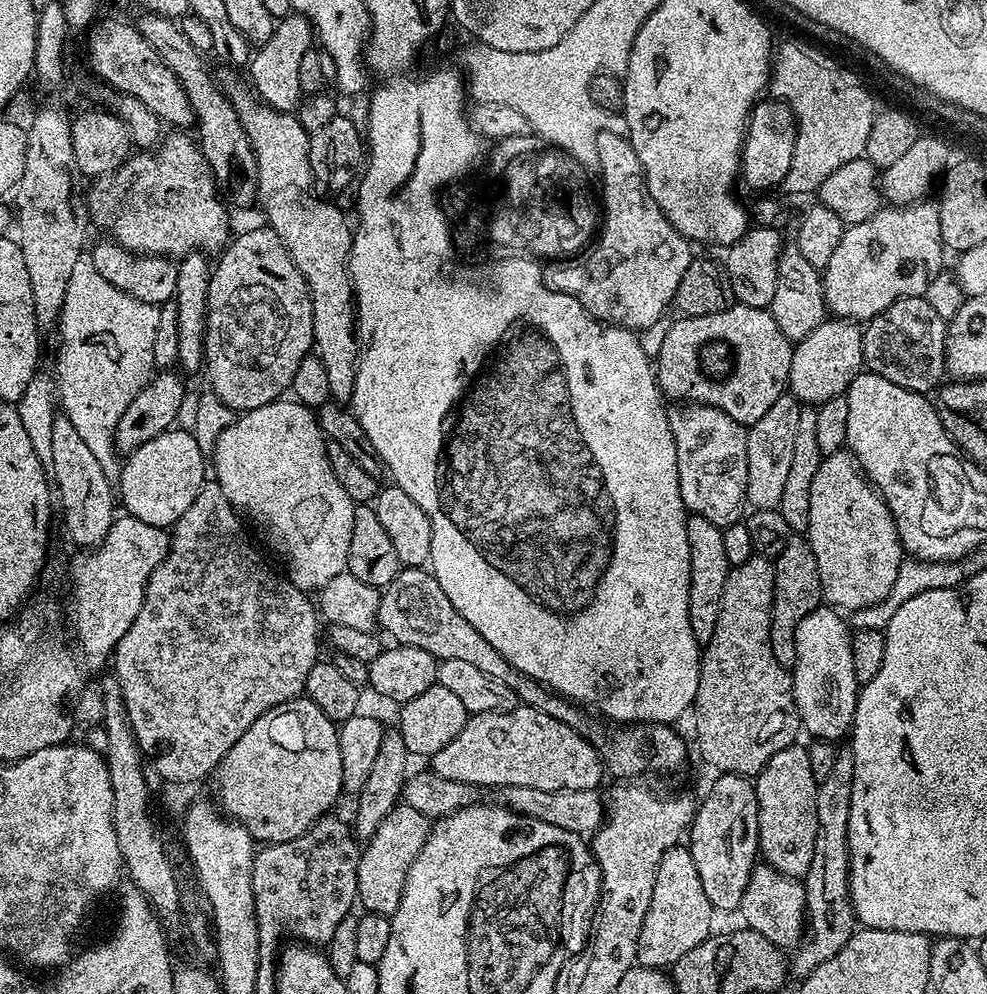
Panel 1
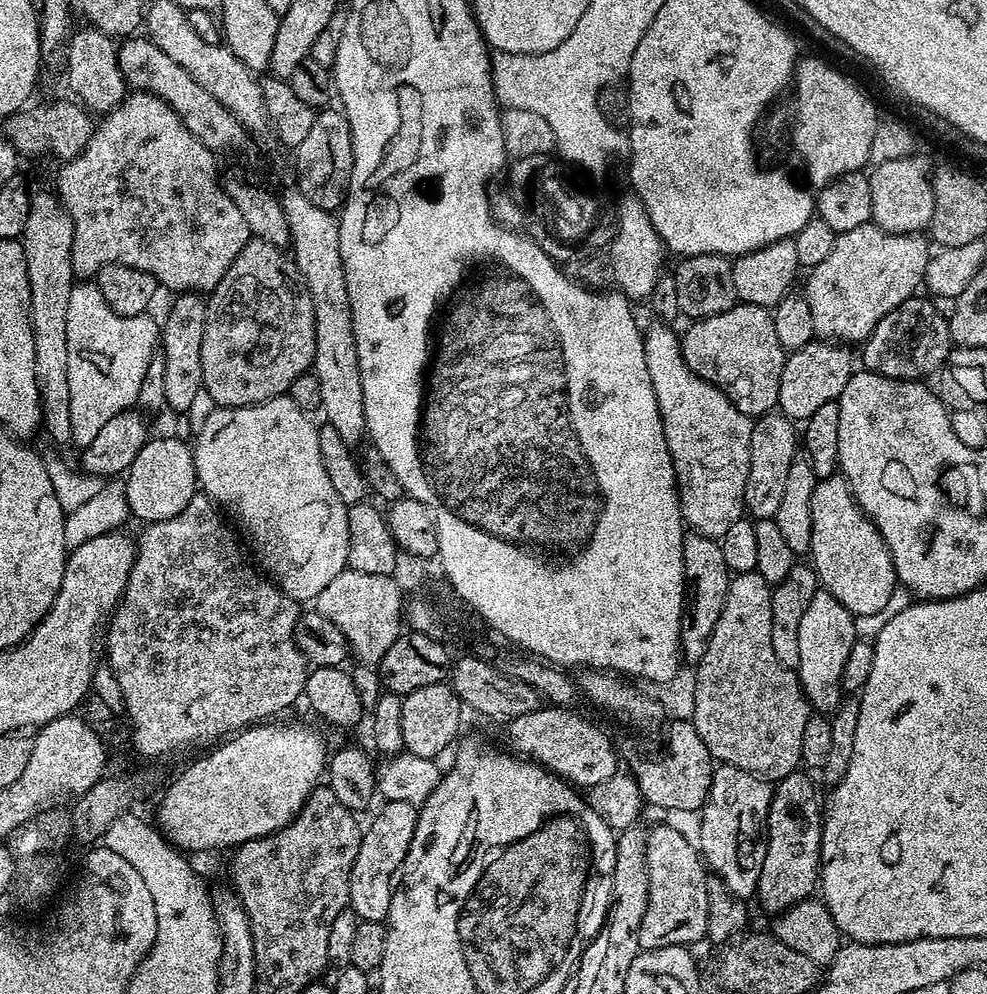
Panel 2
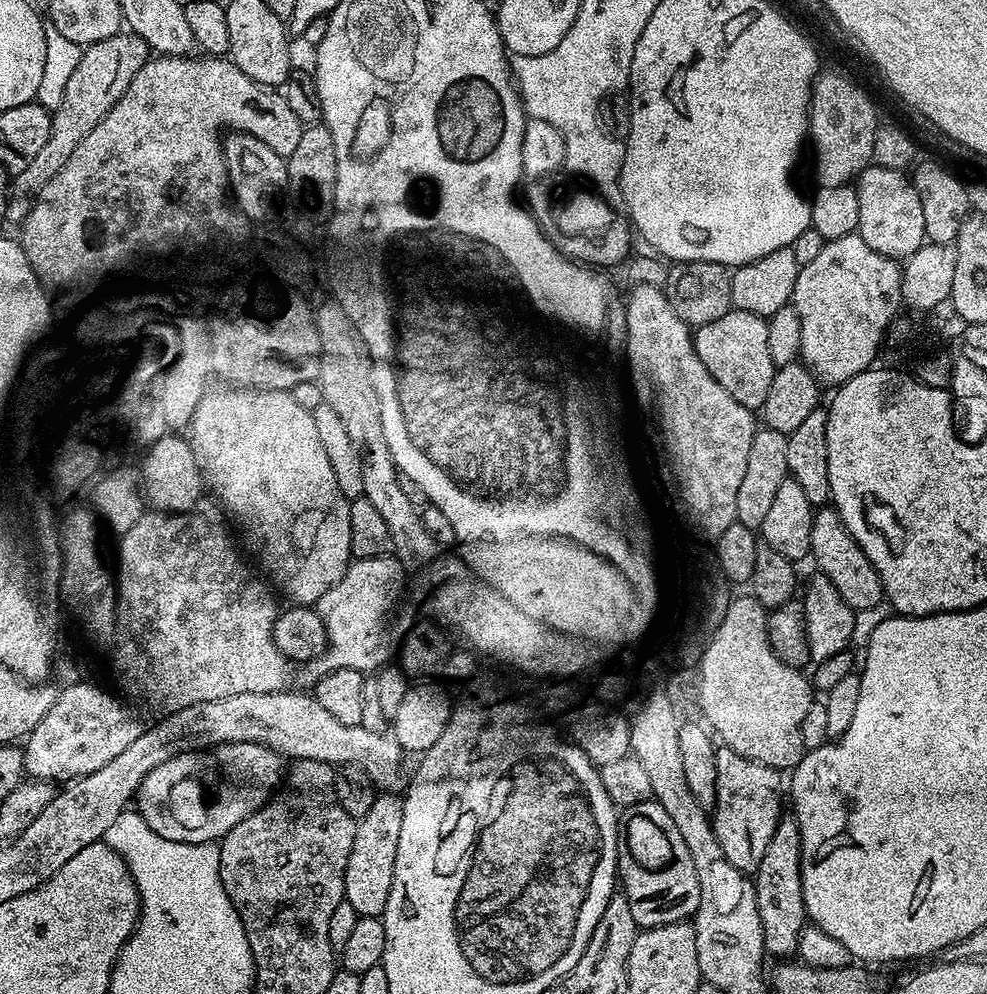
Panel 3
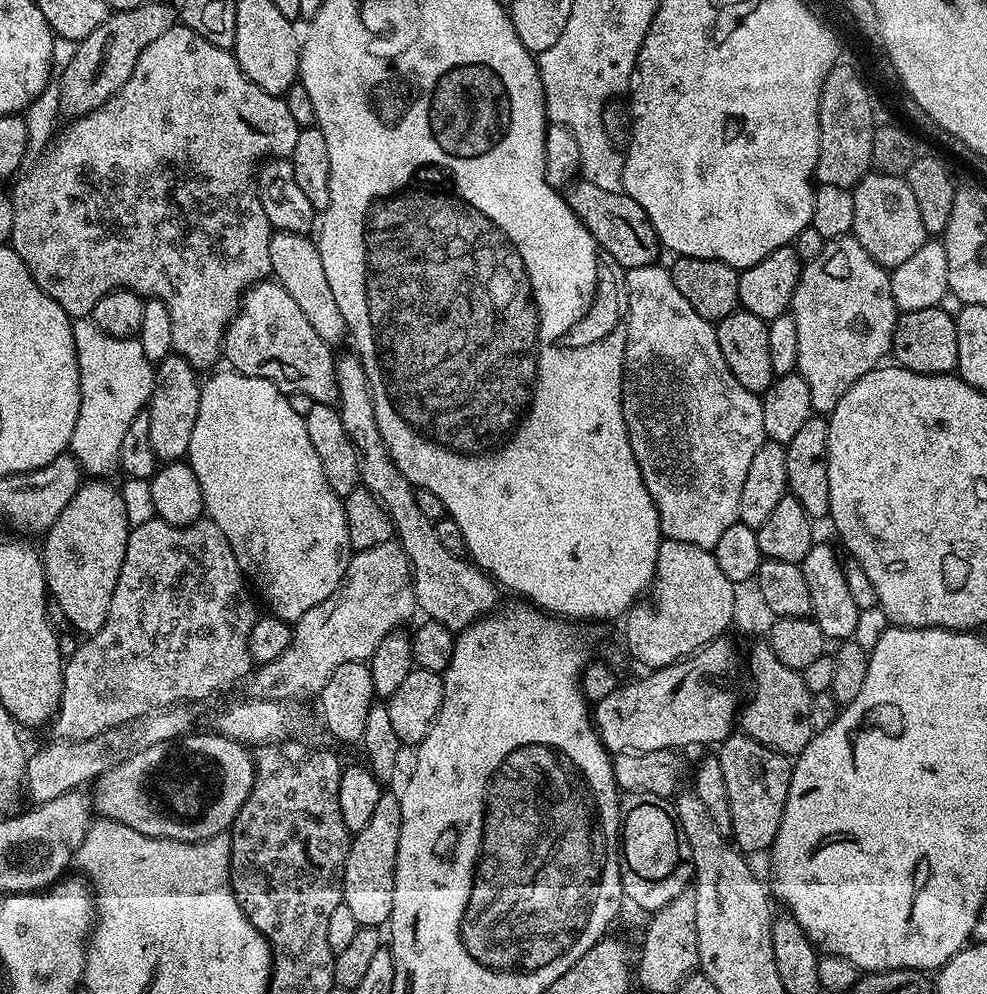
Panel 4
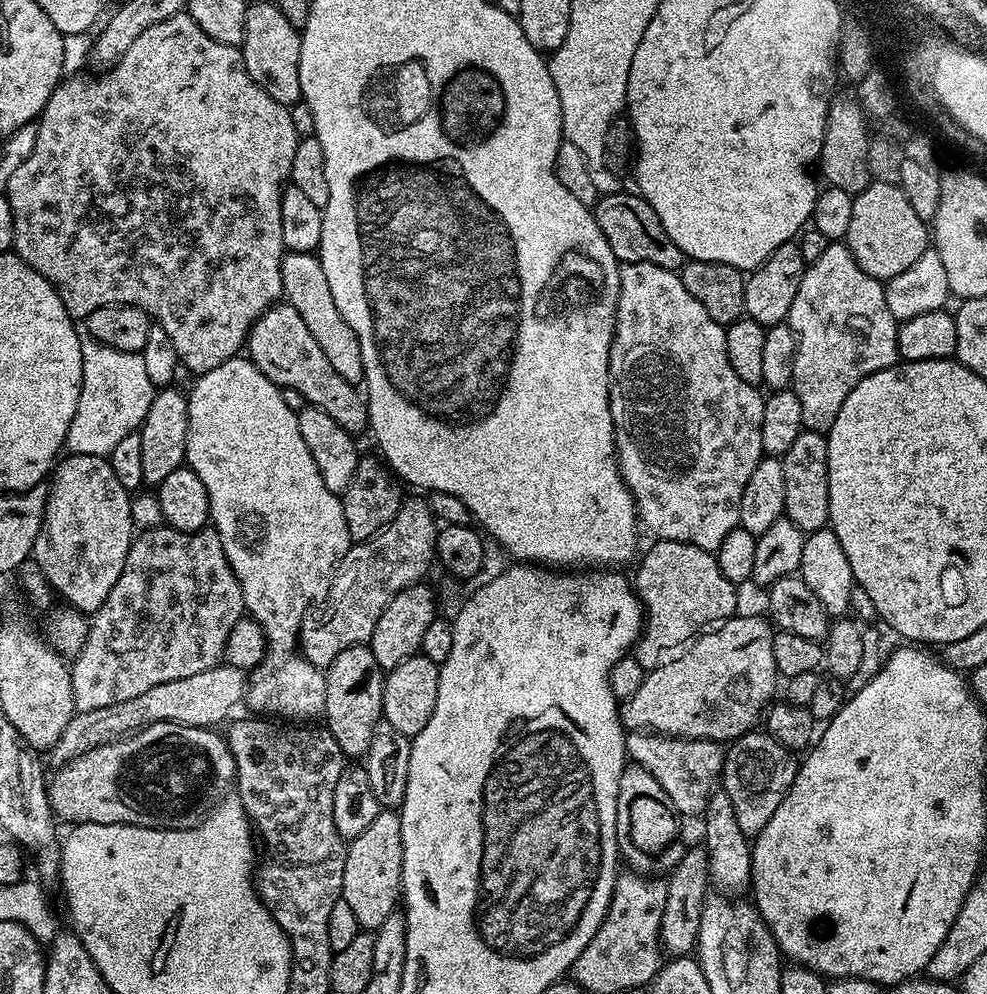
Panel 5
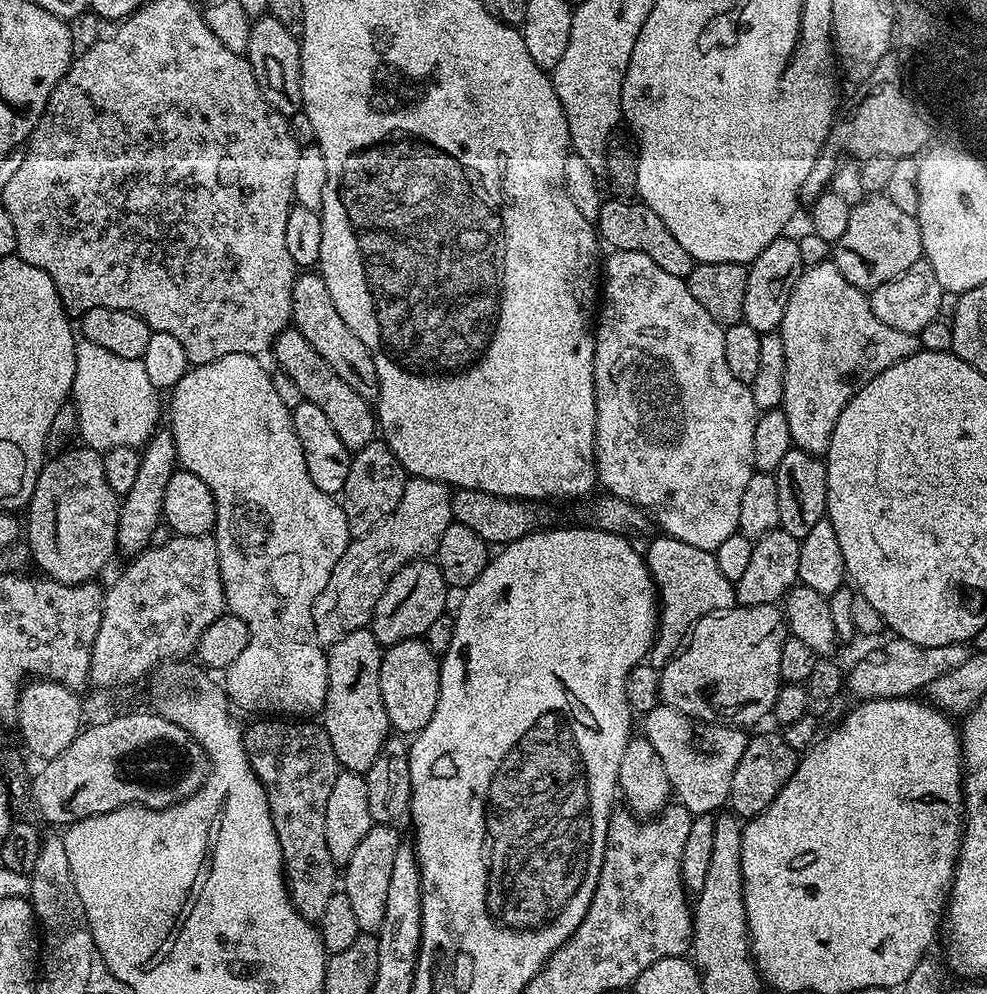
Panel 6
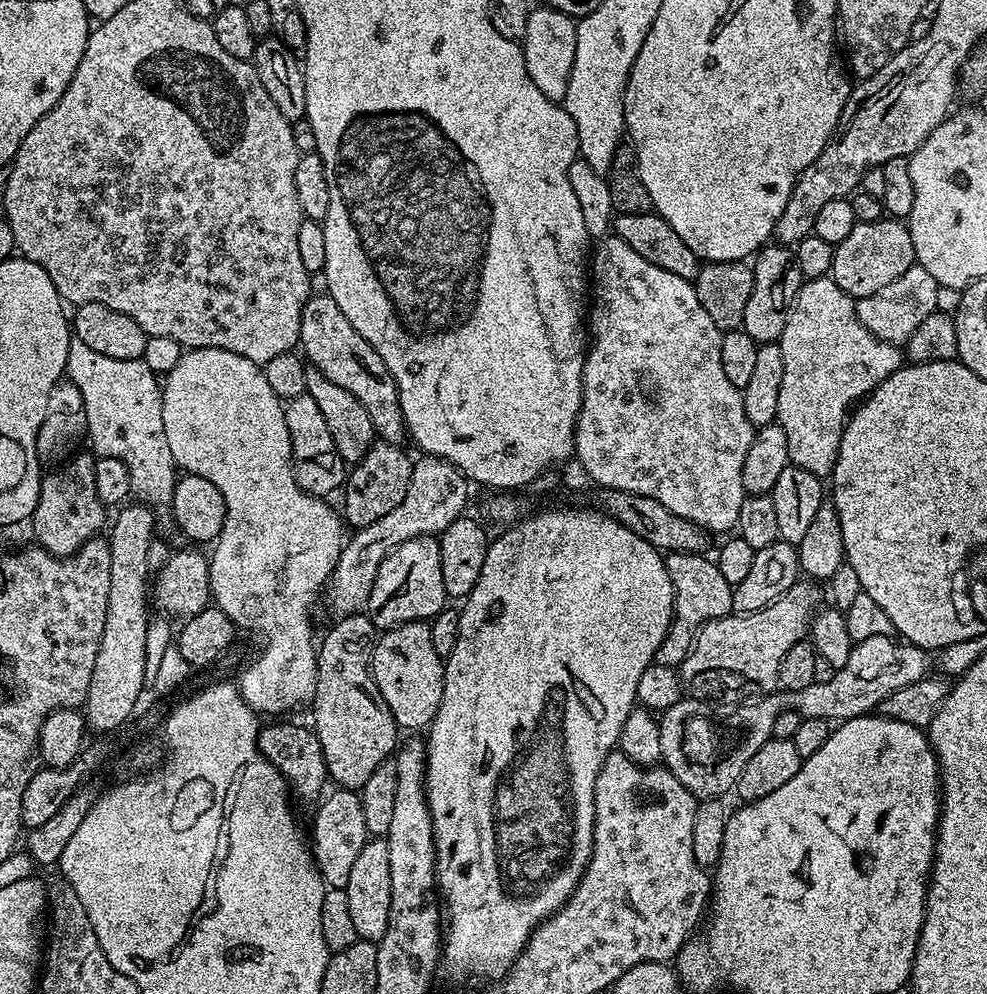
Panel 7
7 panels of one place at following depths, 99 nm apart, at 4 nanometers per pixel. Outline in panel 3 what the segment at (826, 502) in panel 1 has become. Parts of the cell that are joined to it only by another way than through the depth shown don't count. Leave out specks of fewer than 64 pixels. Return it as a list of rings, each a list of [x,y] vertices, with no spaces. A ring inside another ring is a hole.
[[[820,506],[815,509],[812,518],[812,551],[811,559],[816,559],[819,575],[830,578],[834,582],[834,590],[842,594],[842,602],[859,614],[862,610],[878,606],[884,600],[884,587],[878,578],[878,570],[866,558],[862,546],[854,540],[850,530],[842,522],[835,507]]]

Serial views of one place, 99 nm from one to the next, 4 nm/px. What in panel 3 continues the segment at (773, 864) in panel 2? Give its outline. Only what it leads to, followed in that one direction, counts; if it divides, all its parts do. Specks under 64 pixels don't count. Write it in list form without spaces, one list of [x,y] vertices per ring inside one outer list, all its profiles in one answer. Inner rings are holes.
[[[781,818],[776,824],[774,838],[770,838],[770,846],[766,846],[766,854],[754,873],[758,918],[762,918],[764,951],[769,957],[795,957],[800,950],[802,930],[809,923],[802,894],[801,846],[800,827],[796,819]]]

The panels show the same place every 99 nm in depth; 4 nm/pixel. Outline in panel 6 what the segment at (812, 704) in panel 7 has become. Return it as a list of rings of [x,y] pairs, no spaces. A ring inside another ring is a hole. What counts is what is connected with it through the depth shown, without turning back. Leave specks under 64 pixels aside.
[[[892,638],[885,646],[884,652],[872,656],[869,660],[860,660],[847,673],[846,688],[853,692],[857,701],[889,700],[890,698],[908,698],[916,691],[927,689],[934,678],[942,678],[942,674],[950,674],[957,666],[962,666],[970,655],[967,643],[950,646],[918,646],[909,640]],[[667,706],[650,710],[643,720],[643,735],[658,750],[675,799],[693,814],[712,814],[723,809],[734,778],[734,766],[738,766],[738,758],[746,750],[749,733],[744,733],[747,731],[740,726],[698,720]]]

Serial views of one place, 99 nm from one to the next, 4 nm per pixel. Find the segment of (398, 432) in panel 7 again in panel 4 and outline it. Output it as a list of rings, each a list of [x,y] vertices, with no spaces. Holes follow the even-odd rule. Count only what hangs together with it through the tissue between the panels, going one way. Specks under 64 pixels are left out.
[[[273,231],[270,238],[270,266],[275,283],[281,284],[286,294],[294,298],[295,304],[301,308],[302,314],[306,314],[306,319],[310,326],[314,326],[322,342],[336,346],[343,336],[345,339],[349,335],[346,318],[342,318],[342,310],[338,310],[338,301],[330,291],[330,282],[326,282],[320,245],[311,235]]]

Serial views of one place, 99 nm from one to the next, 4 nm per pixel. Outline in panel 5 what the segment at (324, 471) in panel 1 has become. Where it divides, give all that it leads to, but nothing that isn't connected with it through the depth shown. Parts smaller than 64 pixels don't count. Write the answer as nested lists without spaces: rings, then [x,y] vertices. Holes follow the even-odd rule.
[[[233,358],[222,362],[222,366],[214,366],[214,370],[209,372],[201,372],[195,377],[196,385],[193,386],[192,392],[187,393],[188,408],[189,408],[189,428],[186,430],[186,448],[185,461],[187,467],[191,468],[194,474],[198,474],[198,478],[202,478],[202,486],[206,486],[206,494],[210,502],[210,524],[216,529],[216,533],[222,538],[222,550],[226,550],[226,558],[230,562],[230,570],[234,570],[234,578],[238,578],[238,586],[242,586],[242,598],[244,599],[244,611],[251,619],[258,622],[258,626],[262,626],[264,631],[264,640],[268,643],[268,649],[264,655],[264,660],[261,661],[259,668],[251,673],[250,683],[246,688],[246,704],[253,708],[253,713],[259,714],[264,718],[279,718],[284,722],[312,722],[317,718],[323,717],[324,707],[326,706],[326,676],[321,669],[315,668],[309,660],[304,659],[303,655],[298,651],[298,641],[300,639],[300,627],[302,626],[302,618],[308,613],[309,608],[313,607],[317,602],[327,596],[330,586],[332,585],[333,575],[339,565],[340,559],[352,547],[354,541],[350,538],[350,534],[346,530],[346,514],[344,513],[344,501],[339,495],[330,490],[326,490],[326,482],[322,482],[322,474],[318,474],[318,466],[314,463],[314,457],[311,456],[309,448],[306,446],[306,441],[302,439],[302,430],[298,430],[298,418],[294,410],[290,410],[290,406],[286,406],[285,400],[282,398],[280,388],[274,382],[270,382],[270,378],[266,378],[266,374],[262,374],[262,370],[258,370],[255,364],[247,358]]]

